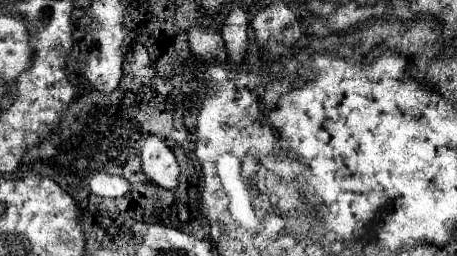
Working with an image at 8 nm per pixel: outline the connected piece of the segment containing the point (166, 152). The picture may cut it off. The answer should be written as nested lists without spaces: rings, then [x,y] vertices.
[[[150,137],[140,151],[142,157],[142,171],[156,181],[156,185],[166,187],[166,189],[176,189],[178,187],[178,177],[180,177],[180,167],[176,163],[174,153],[170,147],[160,141],[158,137]]]

